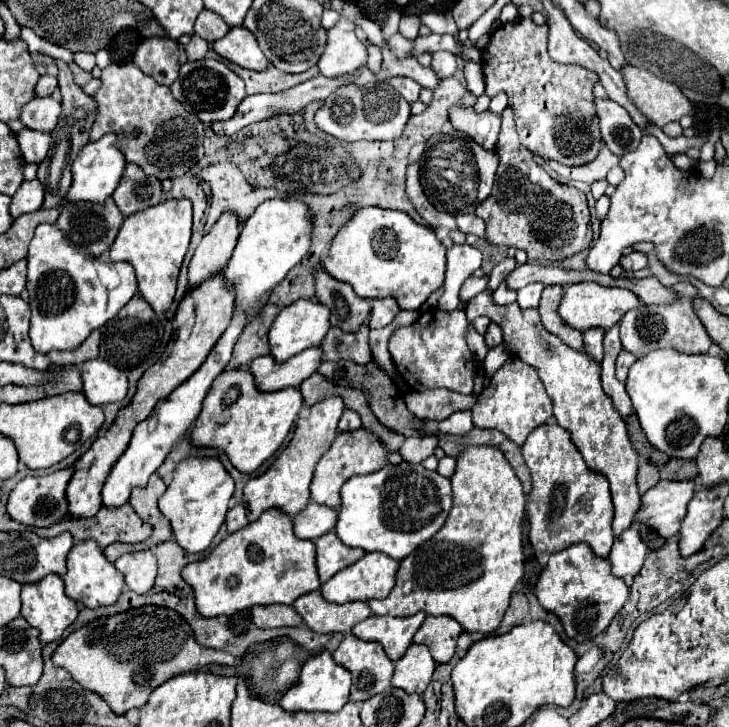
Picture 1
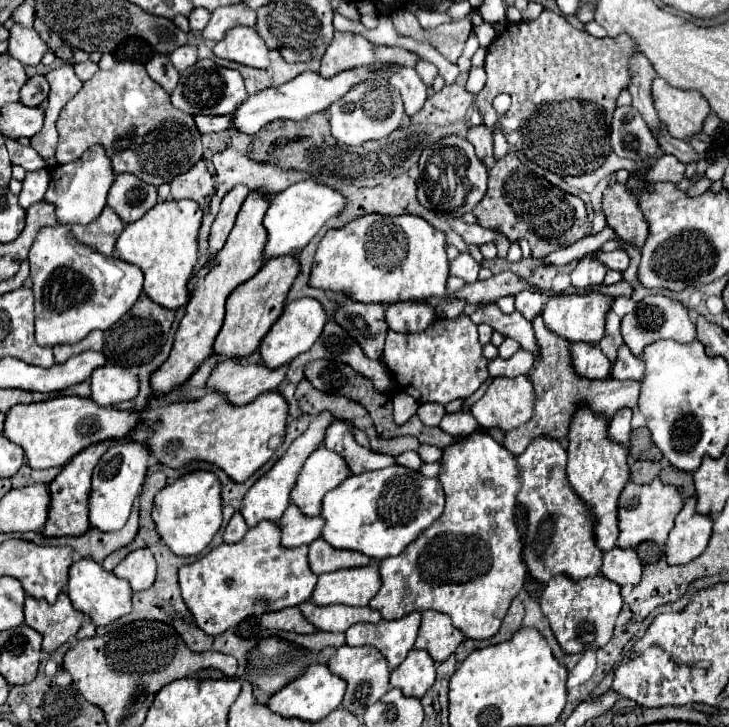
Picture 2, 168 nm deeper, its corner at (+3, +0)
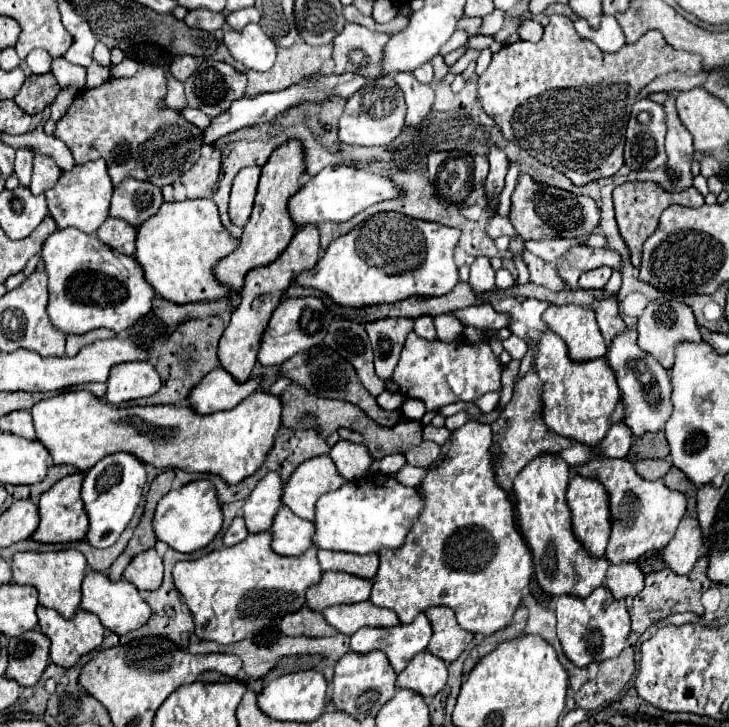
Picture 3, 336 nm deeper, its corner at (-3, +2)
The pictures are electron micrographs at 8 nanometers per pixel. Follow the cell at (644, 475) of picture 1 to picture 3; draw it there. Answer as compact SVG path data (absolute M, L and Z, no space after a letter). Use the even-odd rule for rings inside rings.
M640 460L636 462L636 472L646 480L660 480L672 468L670 460Z

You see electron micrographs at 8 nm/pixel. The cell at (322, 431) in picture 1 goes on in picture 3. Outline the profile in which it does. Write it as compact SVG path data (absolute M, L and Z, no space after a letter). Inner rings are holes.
M270 472L270 474L266 474L256 484L256 488L246 498L246 504L242 508L244 510L242 516L246 520L248 532L270 530L274 514L282 506L280 498L282 498L282 480L280 480L280 474Z

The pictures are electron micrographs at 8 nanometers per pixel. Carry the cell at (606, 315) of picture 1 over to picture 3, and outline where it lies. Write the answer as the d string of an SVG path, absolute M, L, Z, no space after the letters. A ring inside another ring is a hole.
M550 304L542 314L542 320L566 342L568 354L574 362L588 362L606 356L608 344L600 334L592 308Z

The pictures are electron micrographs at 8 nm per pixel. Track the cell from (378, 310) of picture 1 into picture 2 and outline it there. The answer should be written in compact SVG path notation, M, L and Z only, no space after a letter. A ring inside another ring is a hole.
M398 302L386 308L386 324L398 332L418 332L434 320L434 306L428 302Z

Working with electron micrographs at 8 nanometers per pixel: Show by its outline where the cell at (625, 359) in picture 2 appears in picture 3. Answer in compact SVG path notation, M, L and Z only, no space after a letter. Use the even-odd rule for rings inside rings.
M624 330L622 334L614 336L610 348L606 352L606 362L614 370L618 386L622 390L622 404L624 404L624 424L630 428L632 436L640 438L646 432L660 432L672 414L672 384L668 372L652 360L638 344L636 344L636 330Z

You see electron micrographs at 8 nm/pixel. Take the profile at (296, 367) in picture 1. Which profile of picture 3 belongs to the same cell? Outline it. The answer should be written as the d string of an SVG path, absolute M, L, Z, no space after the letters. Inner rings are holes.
M216 368L192 388L188 400L190 408L196 414L214 414L220 410L230 410L254 390L258 390L260 378L250 378L244 384L238 384L224 368Z

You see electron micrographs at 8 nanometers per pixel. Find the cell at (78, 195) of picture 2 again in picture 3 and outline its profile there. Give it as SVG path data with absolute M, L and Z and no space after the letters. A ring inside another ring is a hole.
M104 160L74 166L72 170L64 172L60 176L60 180L56 182L54 188L50 188L46 192L50 216L54 218L54 222L60 230L74 226L86 234L94 234L100 228L100 224L108 218L112 188L114 186L112 186L112 180L108 176L108 168L106 168Z

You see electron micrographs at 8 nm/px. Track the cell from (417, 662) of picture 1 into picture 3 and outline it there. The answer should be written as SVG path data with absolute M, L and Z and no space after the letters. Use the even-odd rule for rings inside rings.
M424 650L410 660L404 672L398 674L396 686L414 690L424 698L432 698L444 688L446 678L448 678L446 662Z

